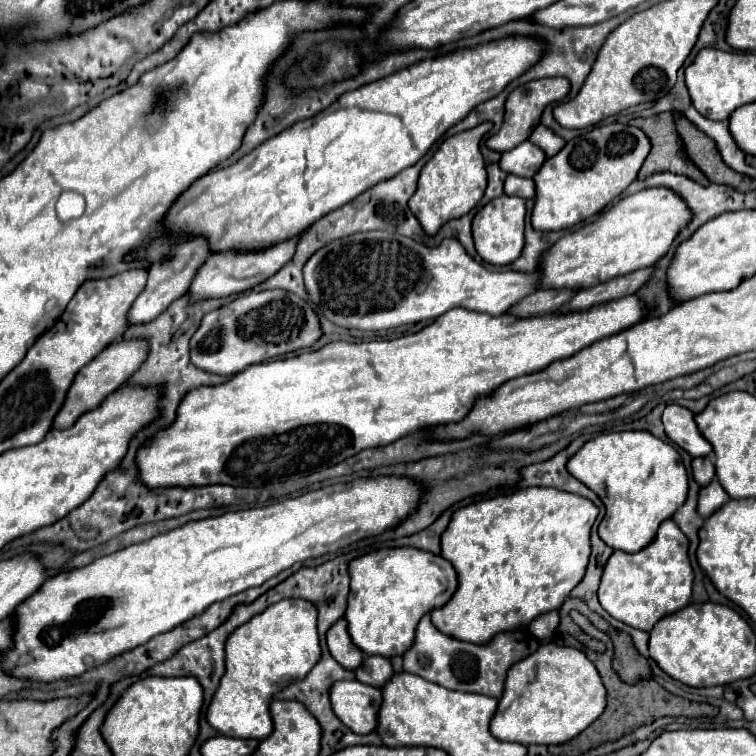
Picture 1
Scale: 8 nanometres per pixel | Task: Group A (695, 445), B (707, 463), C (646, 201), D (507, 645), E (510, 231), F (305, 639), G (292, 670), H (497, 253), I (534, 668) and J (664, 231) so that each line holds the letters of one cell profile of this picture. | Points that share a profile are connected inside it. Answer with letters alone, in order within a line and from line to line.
A
B
C J
D
E H
F G
I

